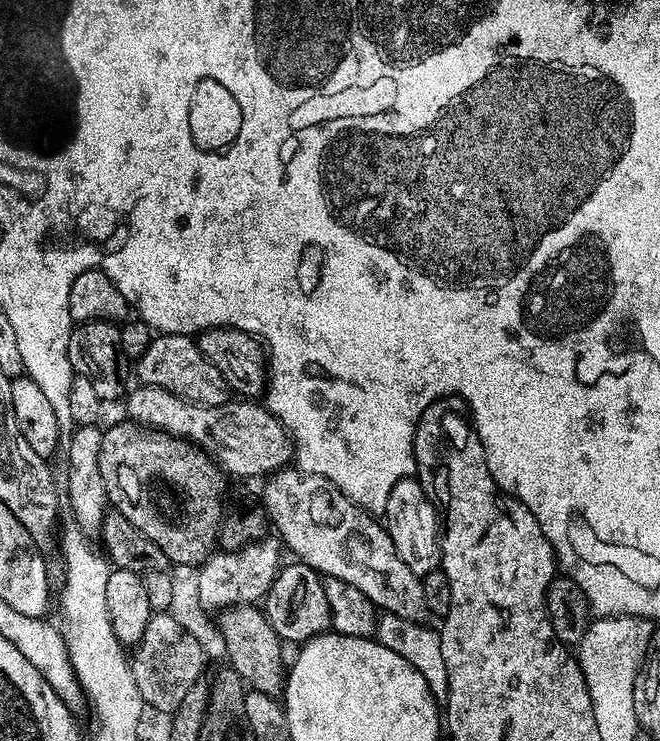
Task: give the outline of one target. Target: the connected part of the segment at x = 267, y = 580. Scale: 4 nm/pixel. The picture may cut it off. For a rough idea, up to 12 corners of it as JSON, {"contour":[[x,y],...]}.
{"contour":[[265,538],[199,565],[207,610],[256,604],[282,567],[282,544]]}

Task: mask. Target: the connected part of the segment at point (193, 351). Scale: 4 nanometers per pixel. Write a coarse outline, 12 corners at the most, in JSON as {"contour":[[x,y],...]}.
{"contour":[[153,335],[141,385],[204,406],[229,403],[226,378],[197,341]]}

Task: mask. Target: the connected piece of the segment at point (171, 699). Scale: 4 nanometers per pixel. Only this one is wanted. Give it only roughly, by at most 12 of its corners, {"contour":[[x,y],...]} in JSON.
{"contour":[[167,612],[131,653],[138,694],[156,712],[182,706],[206,663]]}

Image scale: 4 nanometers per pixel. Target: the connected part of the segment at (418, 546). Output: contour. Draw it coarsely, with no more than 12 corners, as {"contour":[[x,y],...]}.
{"contour":[[415,478],[382,513],[398,558],[424,577],[440,568],[442,524]]}

